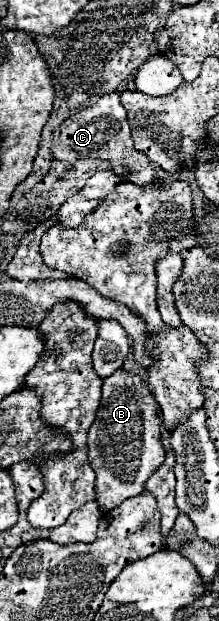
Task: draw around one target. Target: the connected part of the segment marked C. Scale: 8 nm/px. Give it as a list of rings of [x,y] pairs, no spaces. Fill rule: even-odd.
[[[118,92],[104,94],[96,106],[86,108],[64,120],[52,134],[52,154],[56,160],[76,162],[82,158],[100,158],[108,160],[112,172],[122,178],[122,182],[132,182],[138,186],[156,186],[158,184],[158,170],[132,146],[130,126],[126,120],[126,110],[120,104]]]

